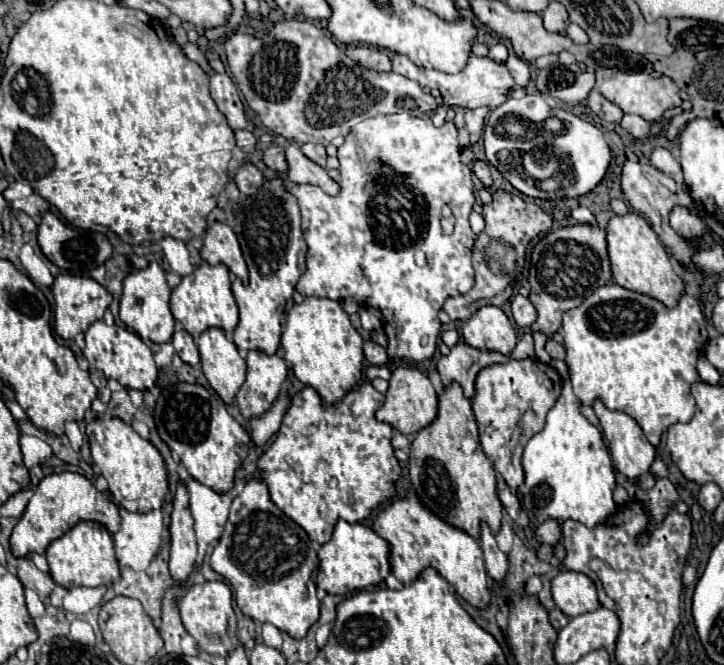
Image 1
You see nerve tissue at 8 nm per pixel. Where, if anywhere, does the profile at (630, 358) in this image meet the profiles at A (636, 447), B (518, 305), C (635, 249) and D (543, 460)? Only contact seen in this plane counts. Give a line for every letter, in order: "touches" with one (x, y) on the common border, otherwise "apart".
A: touches (635, 422)
B: apart
C: touches (649, 296)
D: touches (573, 392)

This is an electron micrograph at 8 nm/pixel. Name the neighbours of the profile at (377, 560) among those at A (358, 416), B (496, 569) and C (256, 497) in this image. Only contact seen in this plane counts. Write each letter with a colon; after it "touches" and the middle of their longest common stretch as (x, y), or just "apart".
A: touches (335, 525)
B: apart
C: touches (318, 567)

